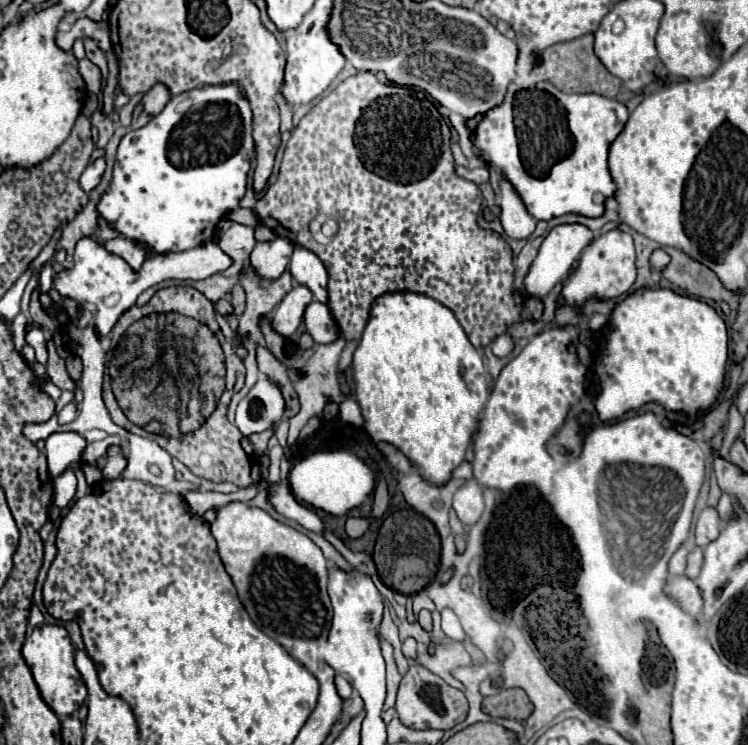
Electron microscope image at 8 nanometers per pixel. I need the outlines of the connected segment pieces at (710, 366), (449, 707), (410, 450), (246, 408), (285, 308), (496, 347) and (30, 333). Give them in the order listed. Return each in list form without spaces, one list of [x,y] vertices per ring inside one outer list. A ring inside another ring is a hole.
[[[647,287],[621,301],[605,333],[601,355],[591,371],[595,383],[601,385],[601,395],[595,401],[595,409],[601,421],[619,419],[627,411],[635,411],[649,401],[661,403],[669,411],[681,411],[683,415],[707,409],[719,395],[725,379],[725,365],[729,357],[729,335],[723,319],[713,307],[703,301],[677,295],[671,289]]]
[[[405,639],[403,641],[403,655],[407,659],[411,659],[411,667],[409,671],[403,675],[401,685],[399,685],[399,693],[397,693],[397,715],[401,719],[403,725],[411,727],[411,729],[451,729],[453,725],[461,723],[467,717],[467,699],[461,691],[449,687],[441,677],[433,675],[431,671],[427,671],[425,667],[421,667],[419,663],[415,663],[415,647],[417,641],[415,639]]]
[[[395,291],[379,295],[369,311],[369,321],[353,353],[353,379],[357,403],[371,439],[397,445],[421,471],[423,479],[443,485],[451,471],[465,459],[479,415],[489,399],[483,359],[467,339],[455,313],[423,293]]]
[[[259,379],[253,389],[241,399],[235,415],[235,425],[249,437],[251,433],[261,433],[277,427],[285,411],[285,401],[275,383],[269,379]]]
[[[303,285],[293,287],[285,295],[285,299],[279,303],[279,307],[275,309],[275,315],[271,319],[273,331],[277,331],[283,337],[291,337],[303,323],[305,307],[311,301],[313,301],[313,293],[307,287],[303,287]]]
[[[501,335],[501,337],[497,337],[497,339],[493,341],[491,349],[493,349],[493,353],[495,353],[497,357],[507,357],[507,355],[511,353],[511,349],[513,349],[513,337],[511,337],[511,335]]]
[[[38,325],[27,326],[26,342],[34,348],[36,361],[45,365],[48,360],[46,336]]]

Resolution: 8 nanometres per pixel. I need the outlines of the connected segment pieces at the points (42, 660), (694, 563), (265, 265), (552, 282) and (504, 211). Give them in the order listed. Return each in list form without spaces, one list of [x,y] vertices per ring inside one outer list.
[[[43,625],[43,627],[33,629],[33,633],[27,637],[23,645],[23,657],[33,673],[33,679],[39,687],[43,701],[53,709],[57,717],[67,717],[81,707],[83,699],[87,697],[87,689],[75,667],[75,647],[65,627]]]
[[[693,547],[689,557],[687,557],[687,569],[685,569],[685,577],[689,579],[697,579],[699,571],[703,565],[703,549],[701,547]]]
[[[277,237],[269,243],[257,243],[251,253],[251,265],[265,281],[277,279],[289,265],[293,243],[285,237]]]
[[[571,223],[571,225],[557,225],[549,231],[549,235],[545,237],[537,259],[533,261],[527,277],[525,277],[525,285],[523,285],[523,293],[525,295],[533,295],[533,297],[545,297],[573,267],[573,263],[577,261],[579,253],[589,245],[589,241],[595,237],[595,233],[581,225],[581,223]]]
[[[509,181],[501,183],[501,225],[511,239],[527,239],[537,225],[537,219],[527,213],[521,197]]]

